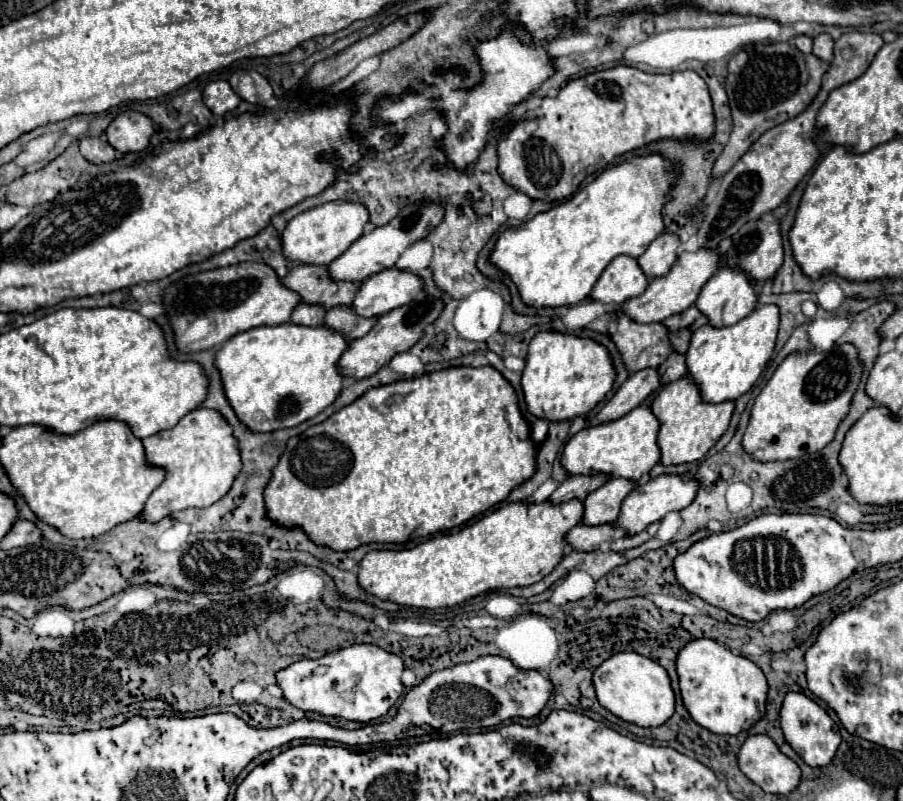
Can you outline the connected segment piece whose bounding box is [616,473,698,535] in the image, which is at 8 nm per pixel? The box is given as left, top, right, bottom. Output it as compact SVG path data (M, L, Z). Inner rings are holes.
M662 473L654 479L648 479L646 483L638 485L622 503L622 511L620 517L616 521L616 525L626 533L626 535L634 535L640 533L642 529L646 529L646 525L664 519L666 513L674 511L674 509L684 509L688 507L698 493L698 483L694 483L692 475L670 475L670 473Z

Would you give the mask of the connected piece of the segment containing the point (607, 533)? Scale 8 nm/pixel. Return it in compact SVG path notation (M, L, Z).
M580 523L568 533L568 543L578 551L594 551L600 543L612 541L614 533L614 523L604 523L602 527L586 527Z

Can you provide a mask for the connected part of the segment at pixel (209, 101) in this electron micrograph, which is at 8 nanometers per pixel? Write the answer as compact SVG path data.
M212 81L204 87L204 103L214 115L224 115L238 107L240 97L232 91L228 81Z

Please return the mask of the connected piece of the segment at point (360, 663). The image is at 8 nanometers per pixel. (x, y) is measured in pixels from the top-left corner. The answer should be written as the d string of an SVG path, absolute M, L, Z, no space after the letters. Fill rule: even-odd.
M350 645L332 651L320 659L302 659L276 673L276 681L284 691L284 699L302 711L316 711L348 721L368 723L388 713L394 701L402 695L404 685L400 675L404 663L398 655L376 645Z

